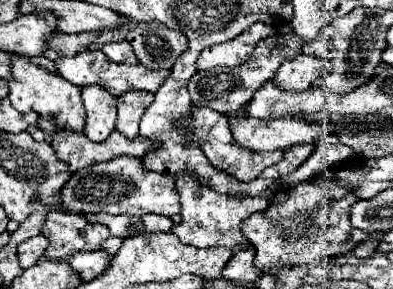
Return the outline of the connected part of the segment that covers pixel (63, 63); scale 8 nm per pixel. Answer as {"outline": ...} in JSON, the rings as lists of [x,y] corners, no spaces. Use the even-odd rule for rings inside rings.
{"outline":[[[85,49],[73,57],[59,57],[55,61],[55,69],[59,71],[59,75],[67,81],[71,81],[73,85],[91,85],[91,83],[99,83],[103,85],[105,89],[109,89],[109,93],[113,95],[121,95],[121,93],[127,93],[127,91],[133,91],[133,89],[145,89],[145,91],[151,91],[155,93],[161,85],[161,81],[169,75],[167,69],[147,69],[143,65],[117,65],[113,61],[109,61],[105,57],[105,53],[101,53],[99,49]]]}

